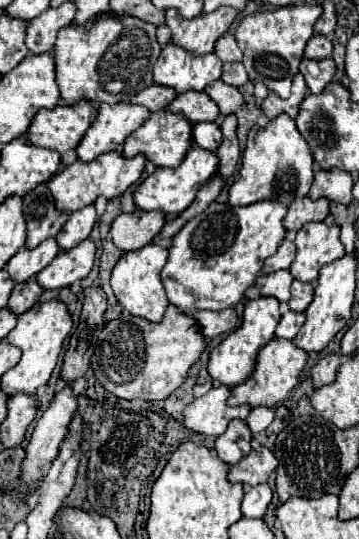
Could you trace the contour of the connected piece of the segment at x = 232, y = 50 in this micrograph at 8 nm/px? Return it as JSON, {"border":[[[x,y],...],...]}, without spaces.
{"border":[[[224,33],[214,47],[214,53],[226,63],[226,61],[242,61],[242,51],[236,45],[236,39],[232,33]]]}

